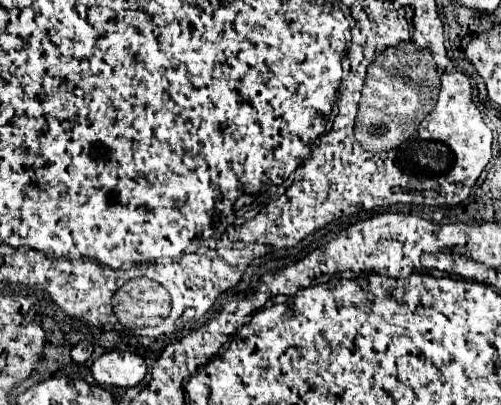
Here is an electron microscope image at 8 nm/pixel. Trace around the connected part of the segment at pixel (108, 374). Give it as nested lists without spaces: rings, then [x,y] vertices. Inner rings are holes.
[[[108,351],[92,363],[92,375],[98,385],[136,387],[146,375],[146,363],[130,351]]]

